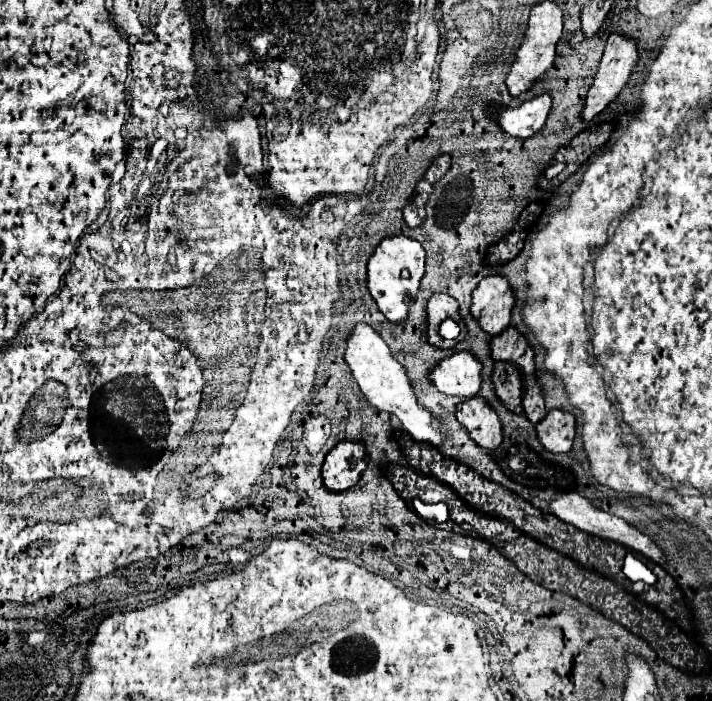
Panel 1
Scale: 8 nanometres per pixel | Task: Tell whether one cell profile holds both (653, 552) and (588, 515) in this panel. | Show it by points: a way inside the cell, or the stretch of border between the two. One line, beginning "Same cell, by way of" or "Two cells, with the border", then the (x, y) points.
Same cell, by way of (619, 533)

